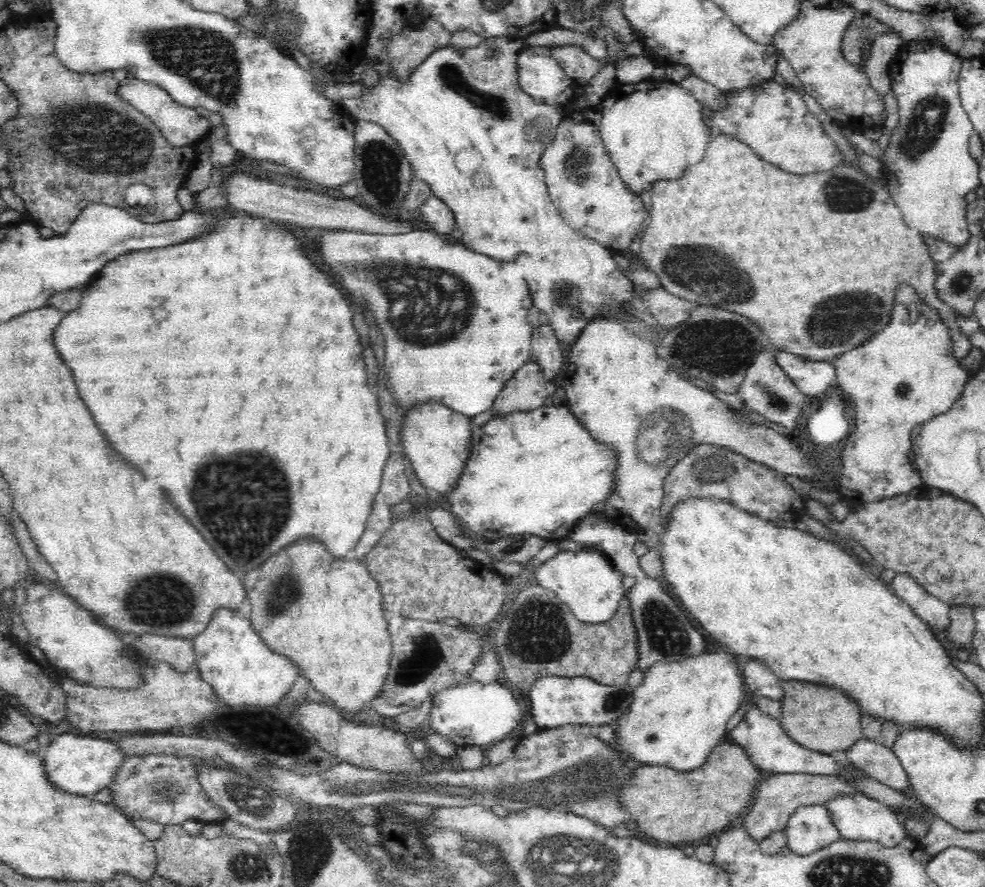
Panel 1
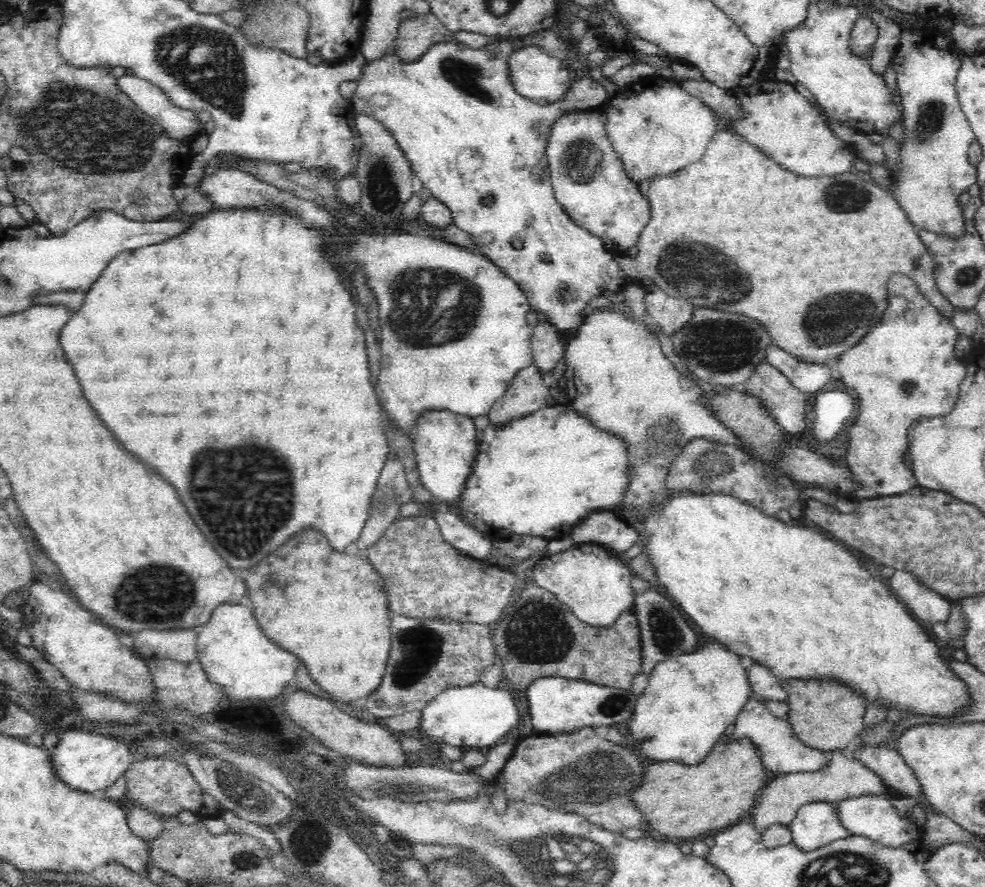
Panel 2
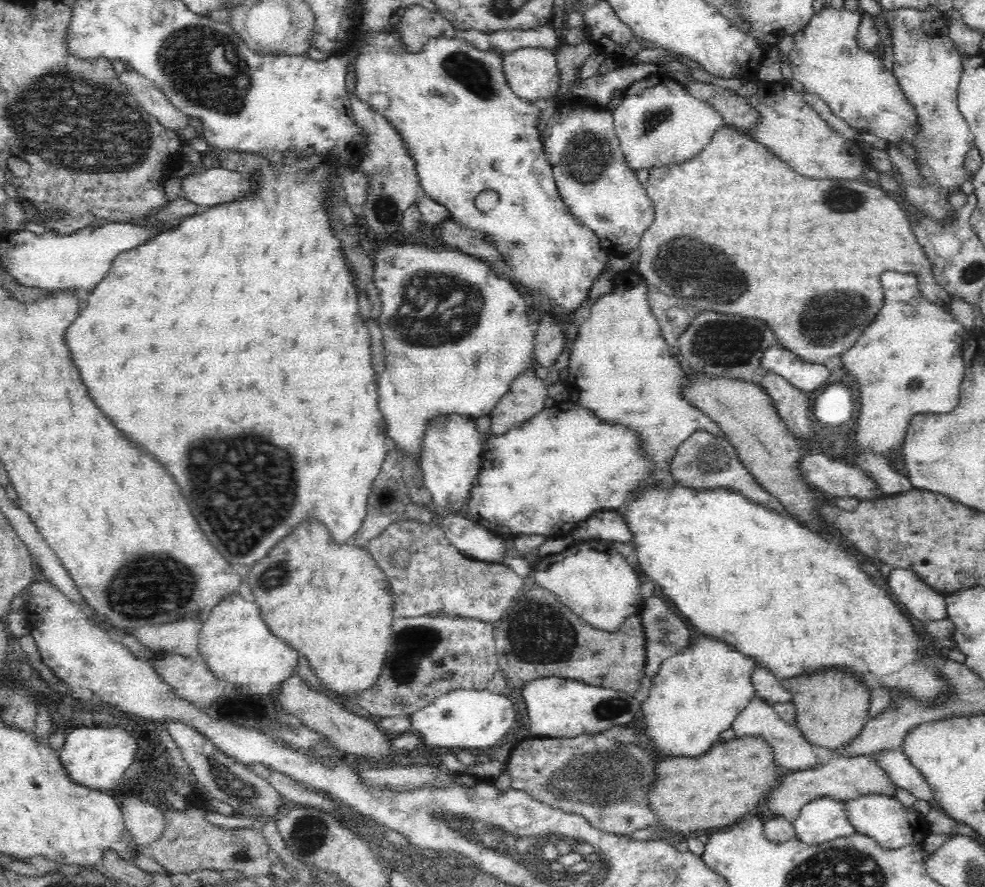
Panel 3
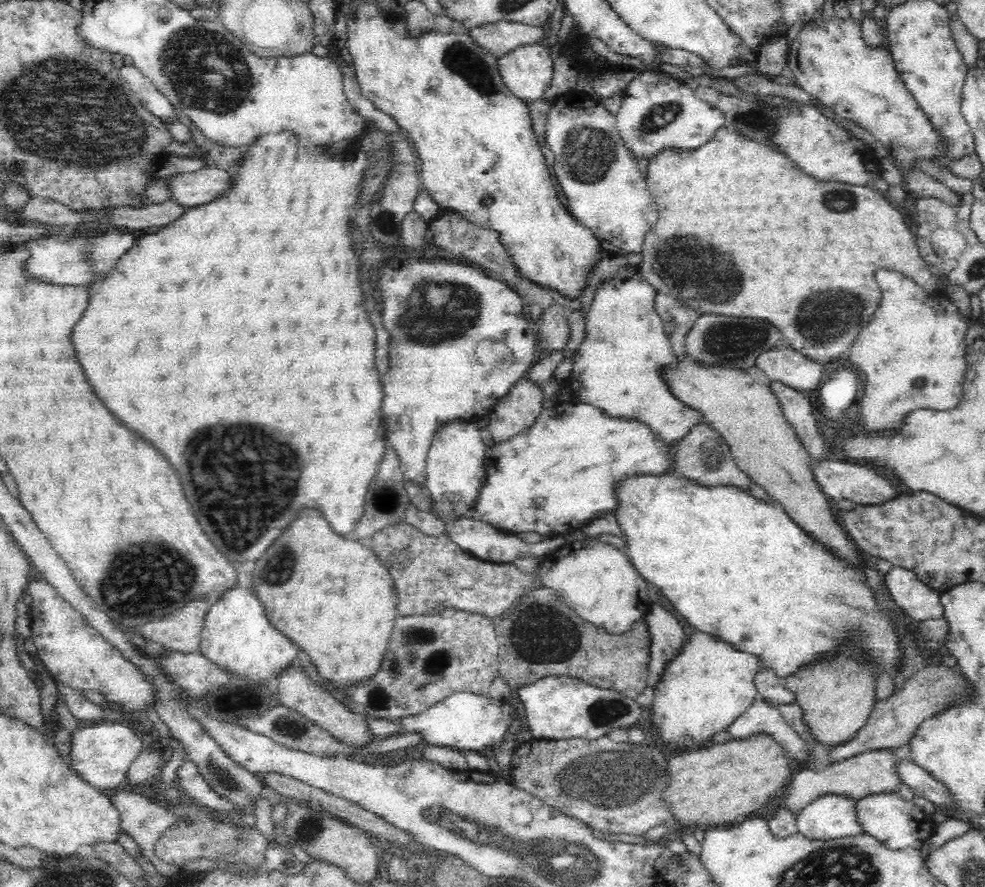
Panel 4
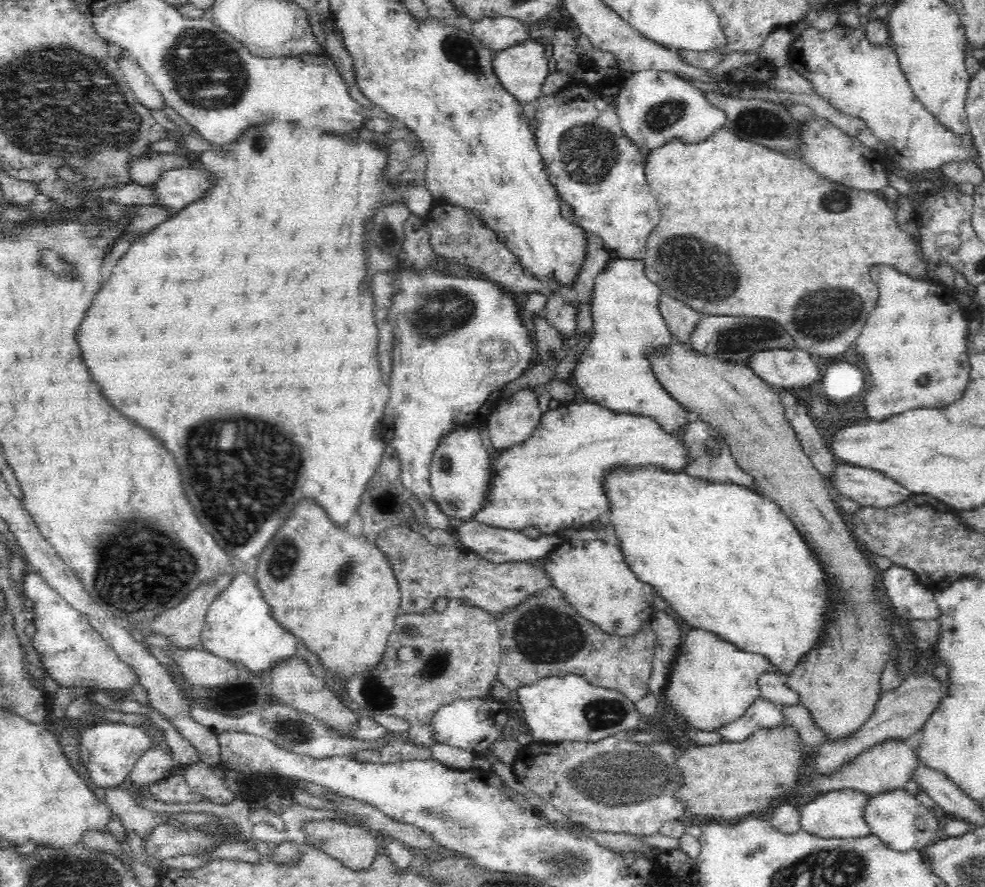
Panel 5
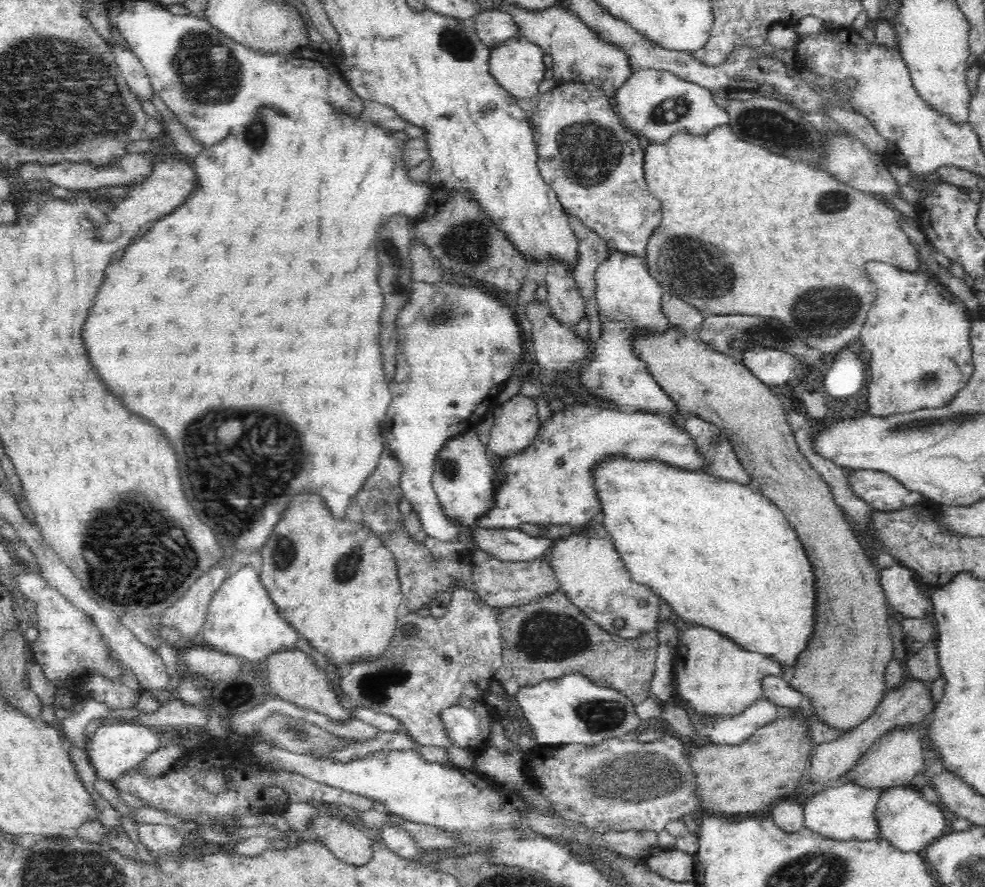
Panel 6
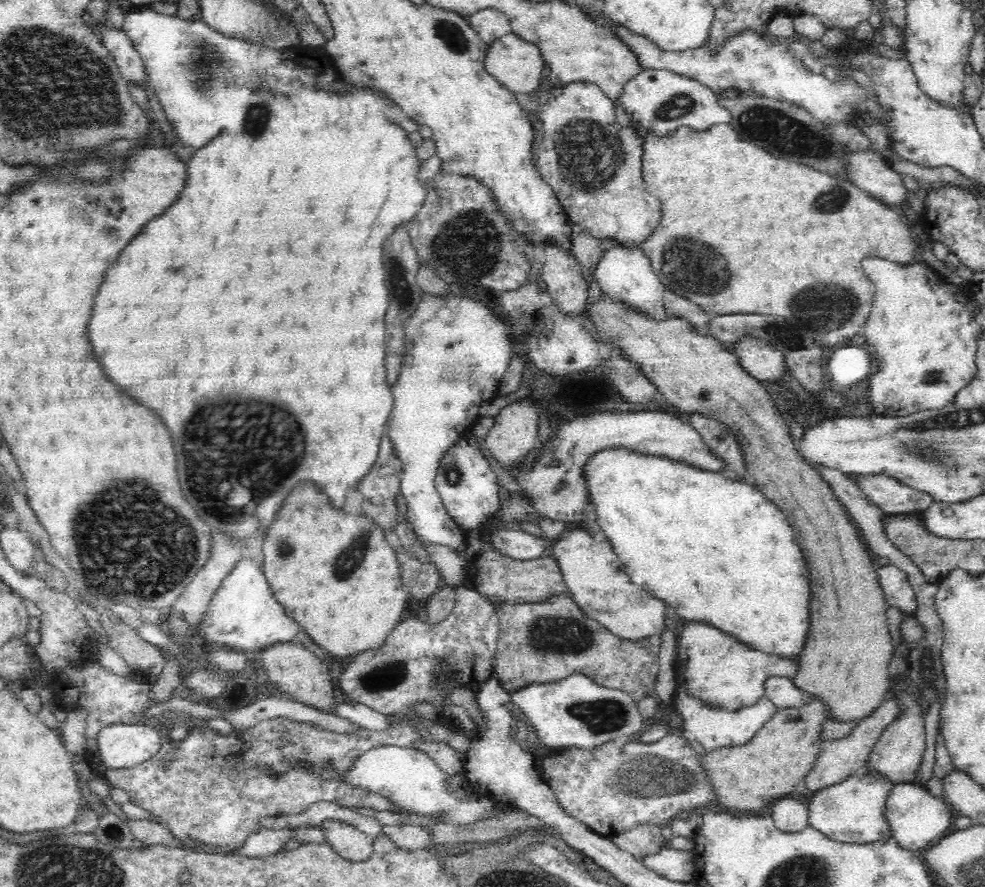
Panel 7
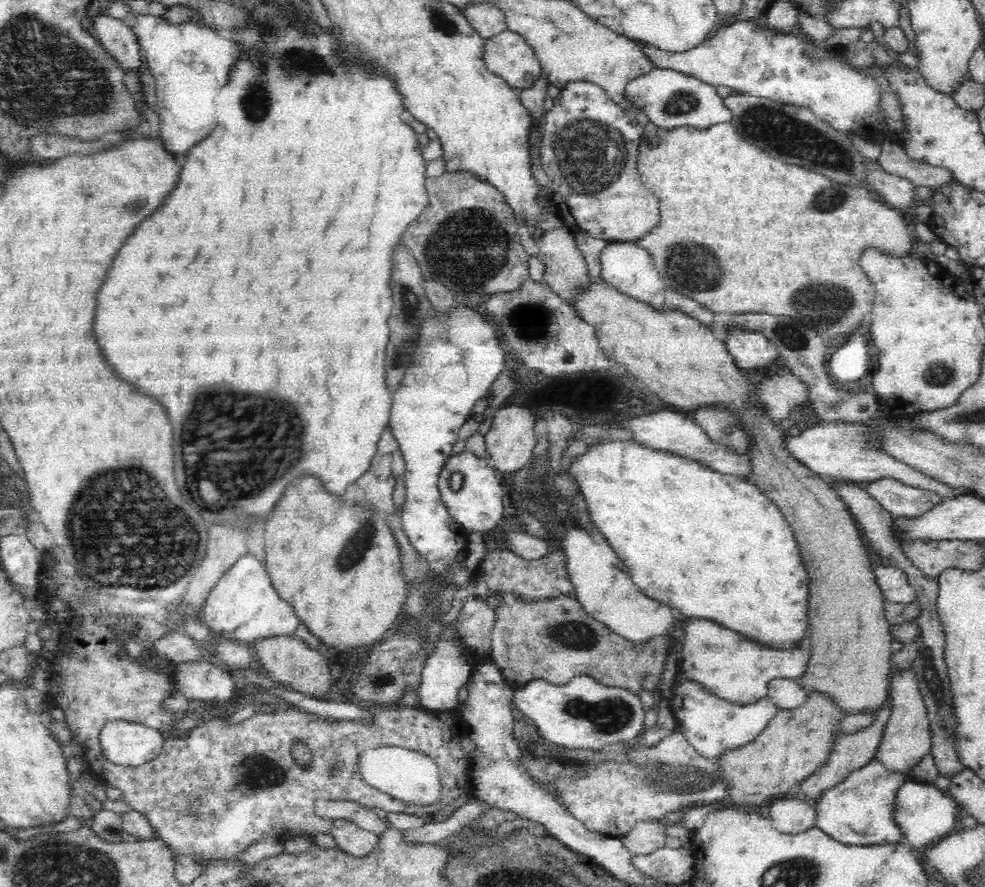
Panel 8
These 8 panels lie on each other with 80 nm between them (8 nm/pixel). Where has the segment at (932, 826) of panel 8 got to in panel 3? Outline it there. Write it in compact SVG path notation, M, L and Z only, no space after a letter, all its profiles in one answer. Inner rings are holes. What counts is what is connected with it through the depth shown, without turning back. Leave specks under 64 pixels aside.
M873 794L846 801L847 816L854 830L870 836L884 848L896 849L906 845L922 845L929 835L928 825L913 808L906 808L895 796Z

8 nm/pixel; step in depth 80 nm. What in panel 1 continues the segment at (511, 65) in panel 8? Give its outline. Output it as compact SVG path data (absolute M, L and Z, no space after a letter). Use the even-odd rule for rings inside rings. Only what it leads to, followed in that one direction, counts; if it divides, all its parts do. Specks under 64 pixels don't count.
M530 47L520 51L517 60L517 77L520 88L532 98L542 98L546 104L566 107L574 101L577 84L564 72L561 64L543 47Z

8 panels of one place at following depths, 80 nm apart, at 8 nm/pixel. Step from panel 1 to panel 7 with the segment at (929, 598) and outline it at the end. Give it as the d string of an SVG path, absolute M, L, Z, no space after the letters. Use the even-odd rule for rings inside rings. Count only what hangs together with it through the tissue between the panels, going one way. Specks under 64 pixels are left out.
M889 564L881 567L877 573L888 606L898 607L906 614L914 614L917 598L906 572Z

